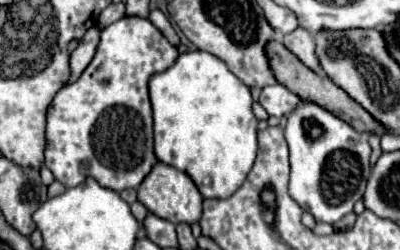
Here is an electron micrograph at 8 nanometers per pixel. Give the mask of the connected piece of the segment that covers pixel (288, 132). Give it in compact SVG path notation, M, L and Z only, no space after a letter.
M301 102L289 116L285 128L285 140L289 144L291 198L309 212L315 222L335 224L353 210L353 204L363 196L371 166L371 146L367 136L353 130L341 118L333 116L325 108L313 102Z

